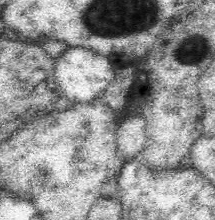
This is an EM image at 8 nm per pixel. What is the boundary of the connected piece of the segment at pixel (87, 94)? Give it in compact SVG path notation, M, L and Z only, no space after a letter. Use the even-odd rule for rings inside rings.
M83 47L68 48L55 59L54 77L59 92L72 103L91 102L103 97L103 92L113 82L116 69L106 56Z

